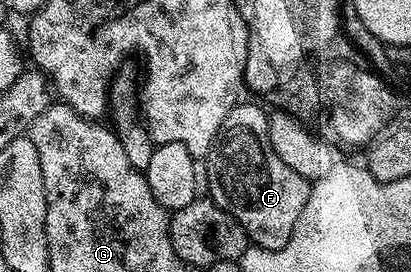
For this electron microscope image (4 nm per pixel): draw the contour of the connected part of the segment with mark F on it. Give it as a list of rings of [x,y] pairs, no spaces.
[[[236,103],[230,114],[226,114],[212,151],[206,157],[207,195],[244,227],[255,247],[276,252],[290,242],[294,226],[312,193],[312,184],[274,154],[268,133],[269,113],[256,104],[244,103]]]

